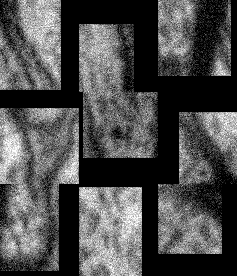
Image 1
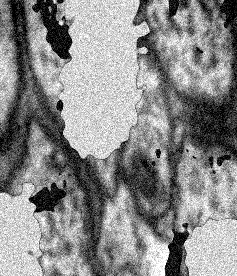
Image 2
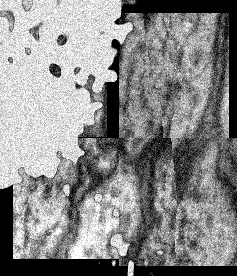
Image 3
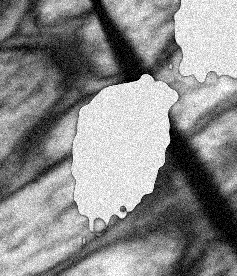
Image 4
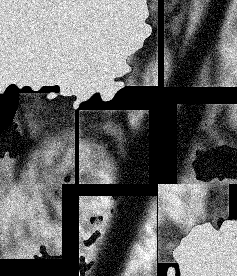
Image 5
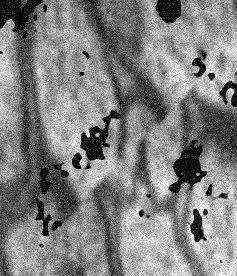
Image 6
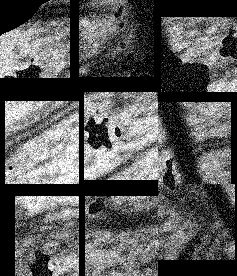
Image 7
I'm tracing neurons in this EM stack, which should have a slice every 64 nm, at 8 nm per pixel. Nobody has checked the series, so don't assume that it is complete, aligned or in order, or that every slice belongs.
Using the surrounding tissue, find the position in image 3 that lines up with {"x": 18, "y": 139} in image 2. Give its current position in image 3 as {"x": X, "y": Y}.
{"x": 228, "y": 151}

